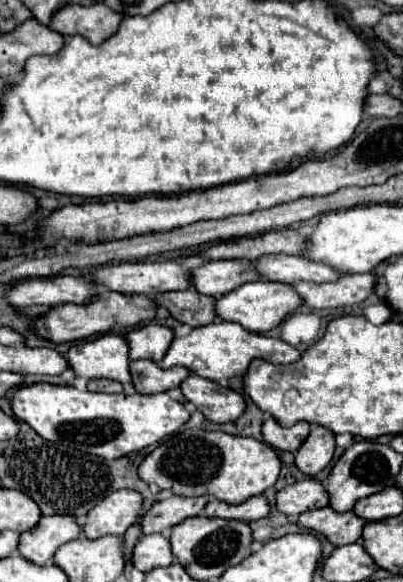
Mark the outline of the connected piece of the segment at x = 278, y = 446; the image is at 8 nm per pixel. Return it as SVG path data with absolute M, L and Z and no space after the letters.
M269 418L263 424L263 440L273 446L275 450L283 450L283 452L297 452L299 446L303 444L303 440L309 436L309 424L307 422L297 422L291 428L283 428L279 426L273 418Z

